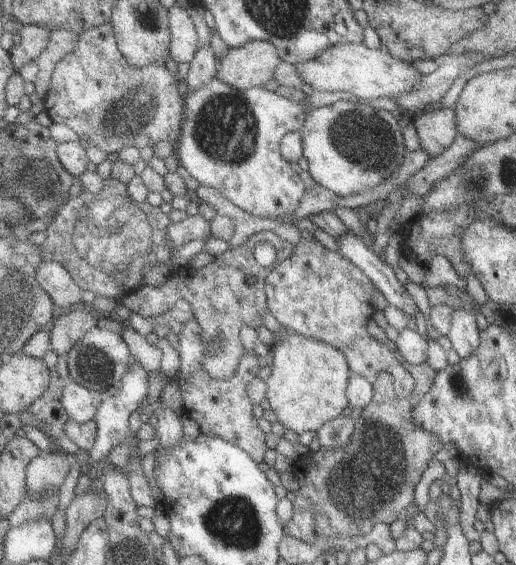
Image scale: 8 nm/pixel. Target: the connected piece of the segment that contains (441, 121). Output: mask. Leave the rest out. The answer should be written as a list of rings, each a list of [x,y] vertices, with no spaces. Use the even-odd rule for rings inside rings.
[[[428,108],[409,120],[416,130],[420,149],[430,157],[443,152],[457,135],[455,115],[451,108]]]

